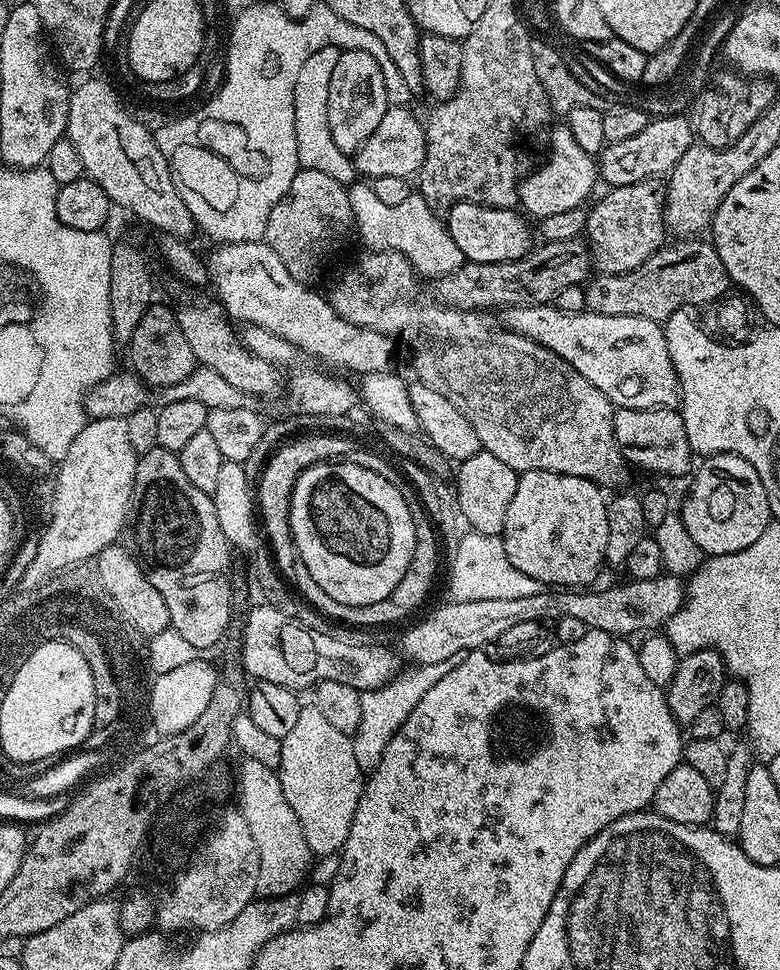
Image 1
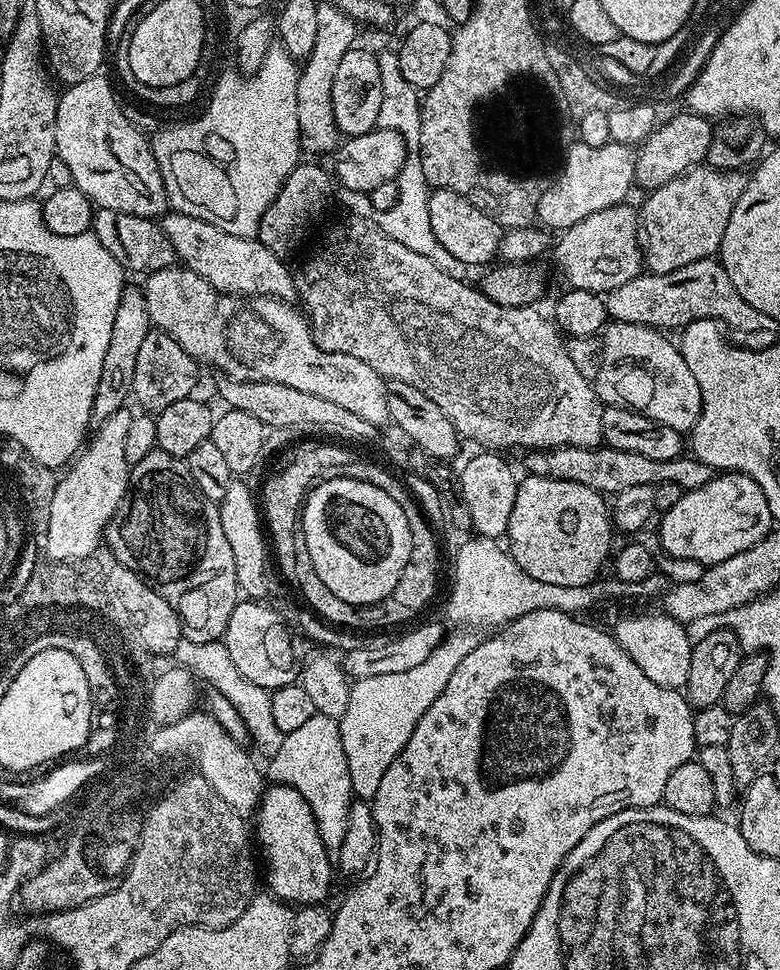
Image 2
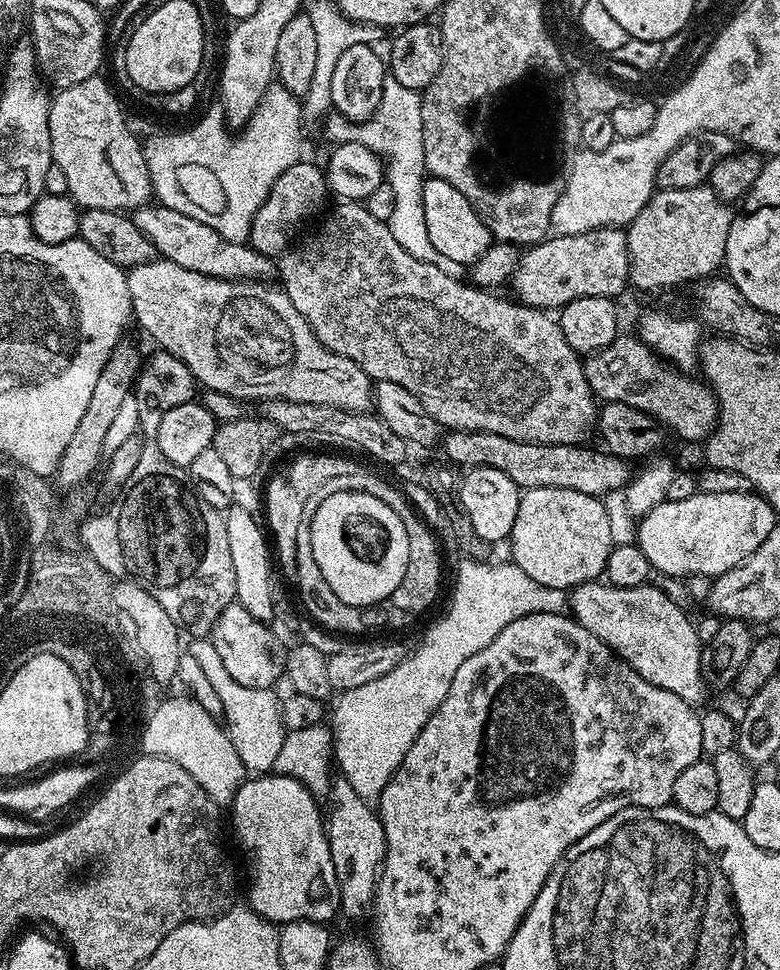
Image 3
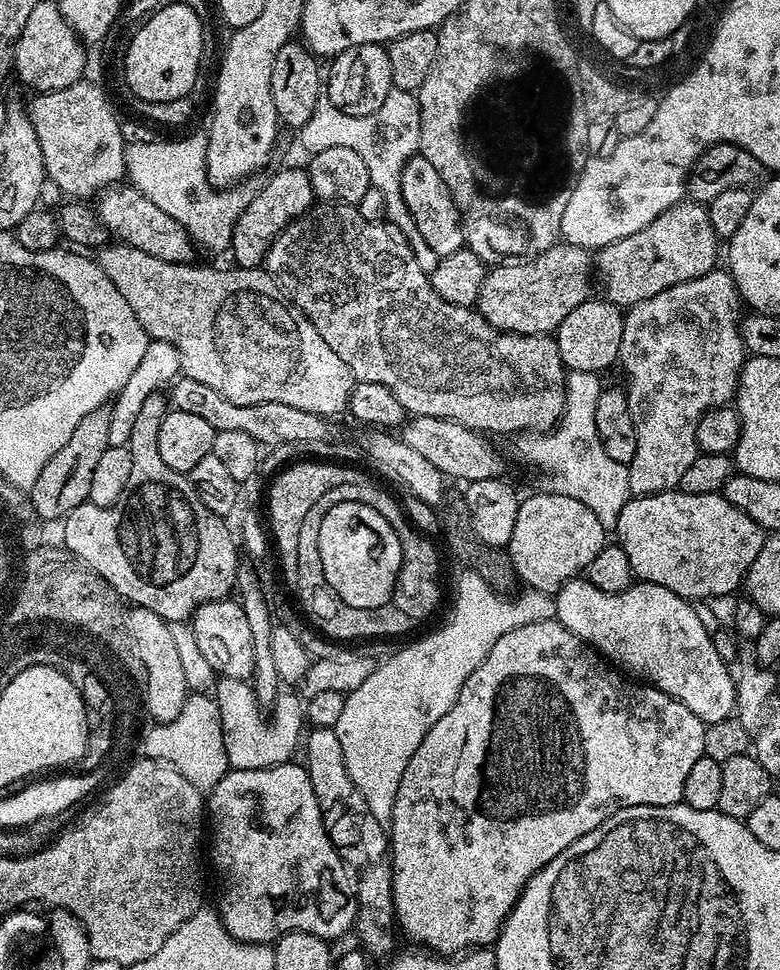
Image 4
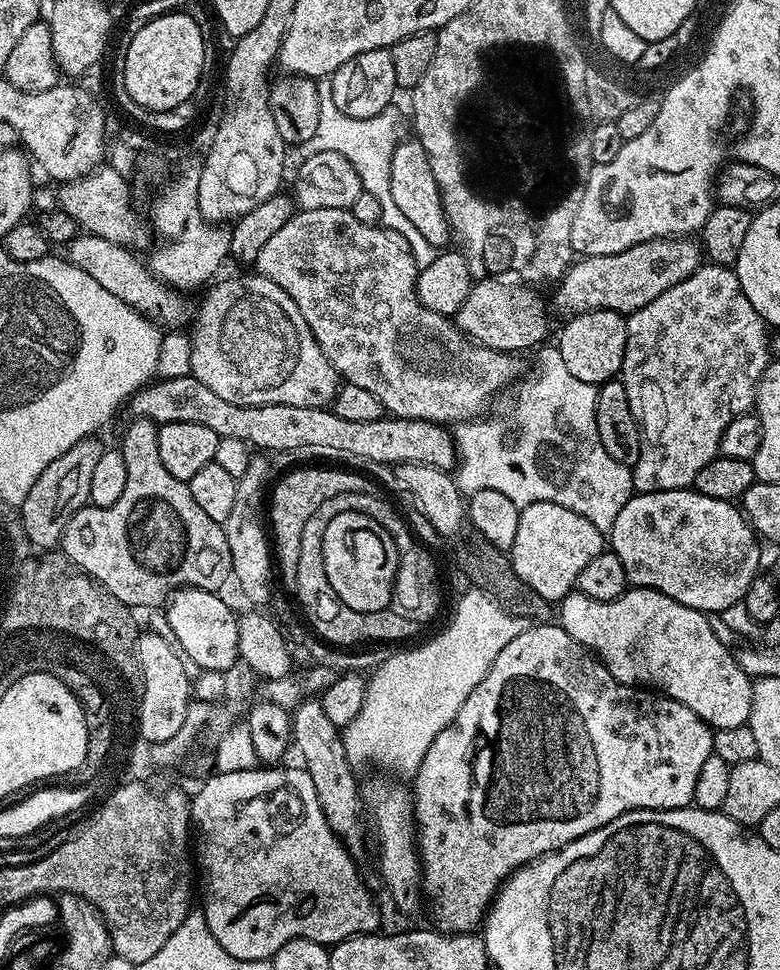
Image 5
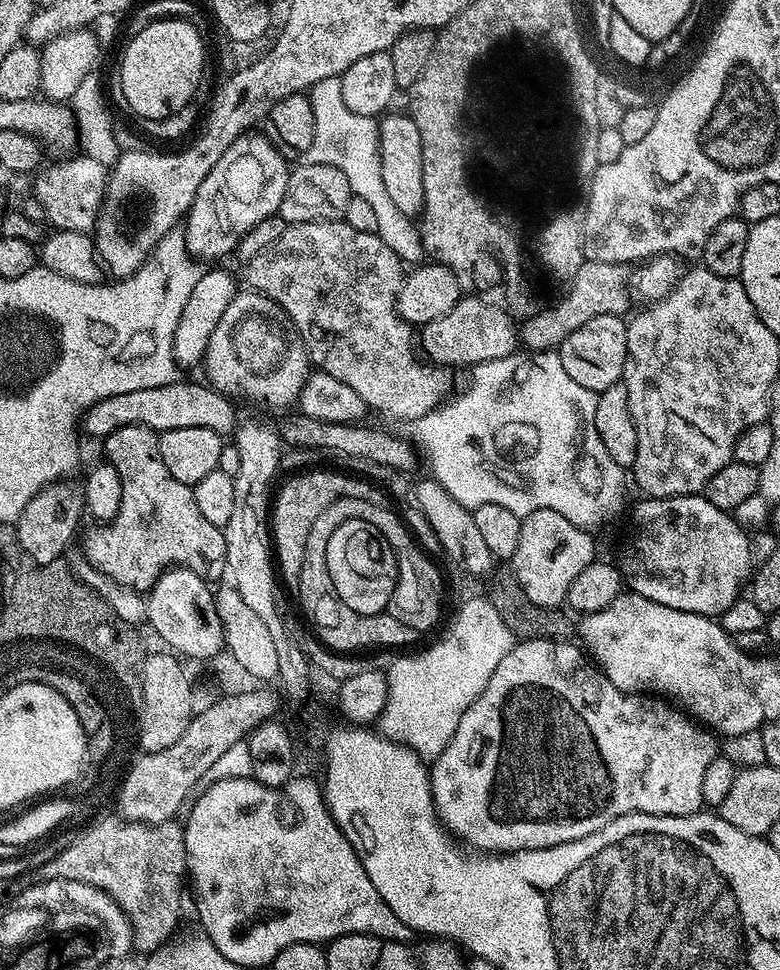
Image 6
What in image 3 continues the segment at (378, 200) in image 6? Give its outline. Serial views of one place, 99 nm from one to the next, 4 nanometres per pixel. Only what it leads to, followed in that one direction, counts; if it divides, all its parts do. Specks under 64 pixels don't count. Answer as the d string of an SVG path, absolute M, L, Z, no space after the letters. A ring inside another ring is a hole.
M390 74L384 77L382 102L378 102L378 110L369 120L361 120L360 144L374 150L386 165L386 183L394 190L394 214L387 220L390 234L398 241L398 246L406 250L406 254L414 254L422 262L430 262L430 266L438 266L442 274L455 280L464 280L465 265L446 258L446 254L438 254L438 249L430 242L430 234L426 231L426 216L422 214L422 190L426 179L424 167L424 143L422 142L422 102L421 93L410 90L410 86L402 86Z

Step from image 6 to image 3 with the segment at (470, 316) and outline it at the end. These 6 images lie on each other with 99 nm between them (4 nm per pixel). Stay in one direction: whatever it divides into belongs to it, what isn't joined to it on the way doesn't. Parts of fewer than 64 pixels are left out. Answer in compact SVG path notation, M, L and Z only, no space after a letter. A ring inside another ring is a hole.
M606 227L606 228L595 228L590 230L586 234L570 234L569 236L557 236L555 234L549 235L547 238L540 241L538 244L533 244L527 249L520 257L520 264L516 268L516 272L513 273L510 279L510 286L513 290L515 299L519 303L524 304L528 308L543 308L545 310L559 310L564 305L574 302L574 298L608 298L615 299L616 296L620 295L624 288L627 289L629 285L629 254L628 254L628 237L627 233L621 227Z

